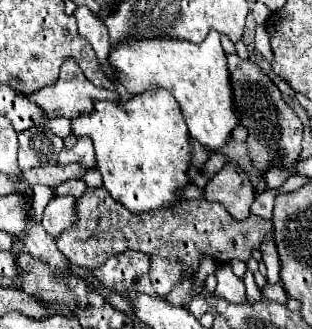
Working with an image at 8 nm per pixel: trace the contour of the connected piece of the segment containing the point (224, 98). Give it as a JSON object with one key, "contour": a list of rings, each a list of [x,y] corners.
{"contour":[[[209,32],[201,44],[183,40],[143,40],[119,44],[111,52],[111,64],[119,70],[119,82],[131,94],[153,86],[167,88],[181,106],[189,138],[203,144],[209,154],[219,152],[231,140],[231,132],[239,126],[227,58],[217,32]]]}

